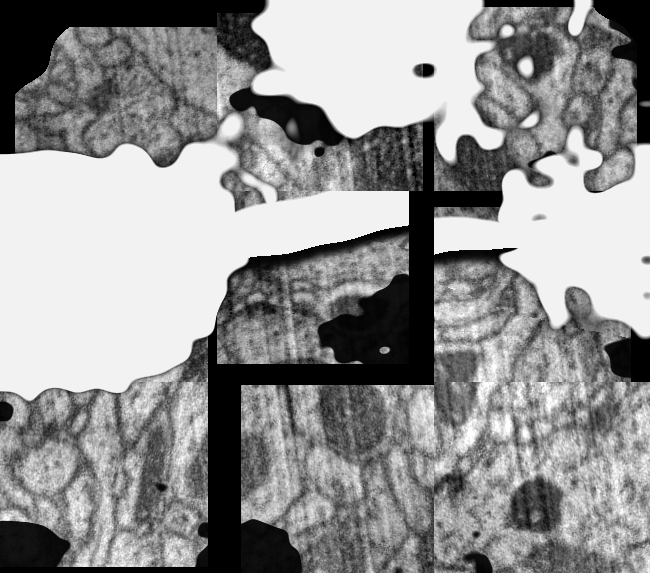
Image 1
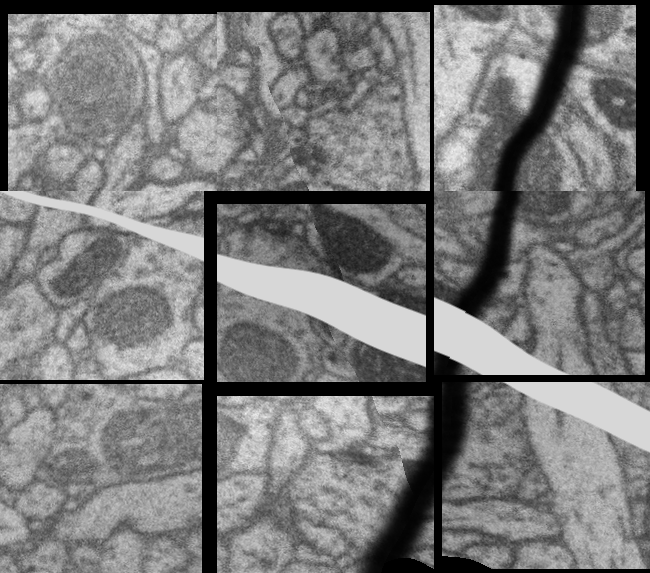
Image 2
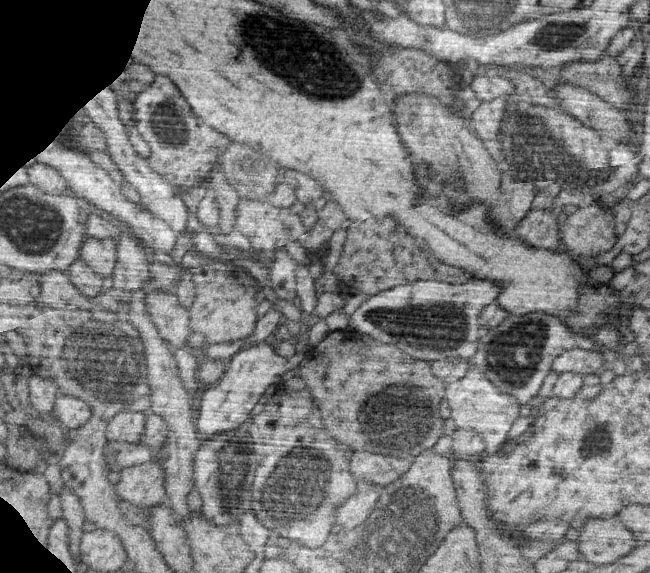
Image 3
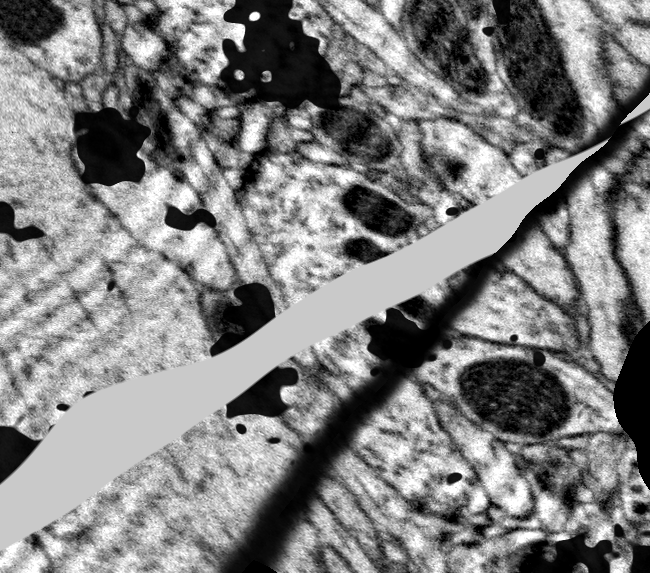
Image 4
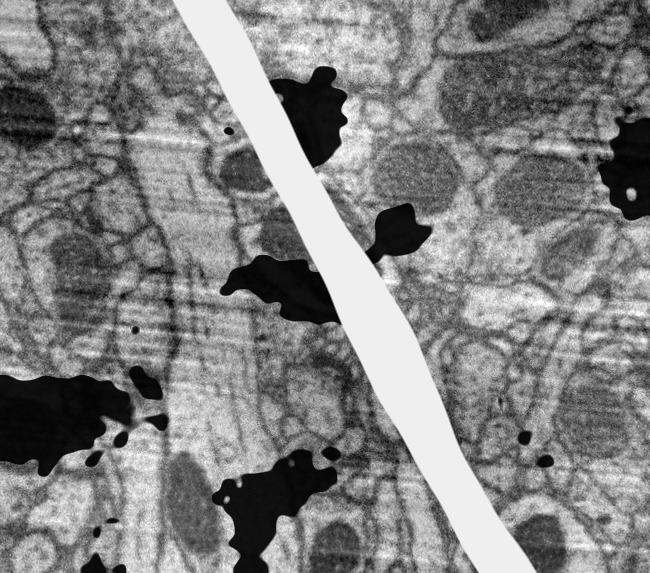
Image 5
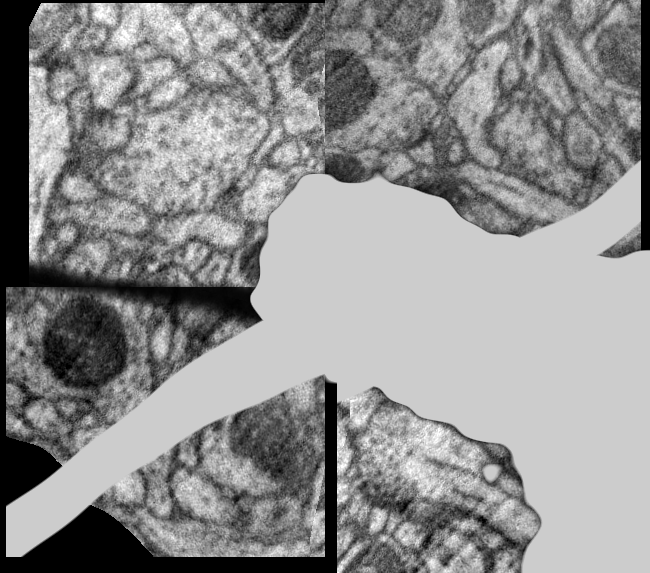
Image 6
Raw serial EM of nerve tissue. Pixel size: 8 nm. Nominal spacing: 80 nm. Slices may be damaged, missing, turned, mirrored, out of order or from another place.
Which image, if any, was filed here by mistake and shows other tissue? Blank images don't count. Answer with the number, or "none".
4

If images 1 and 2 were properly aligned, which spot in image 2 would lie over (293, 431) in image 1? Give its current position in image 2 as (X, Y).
(189, 321)

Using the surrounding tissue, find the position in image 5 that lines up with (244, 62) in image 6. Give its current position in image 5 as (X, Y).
(428, 25)

